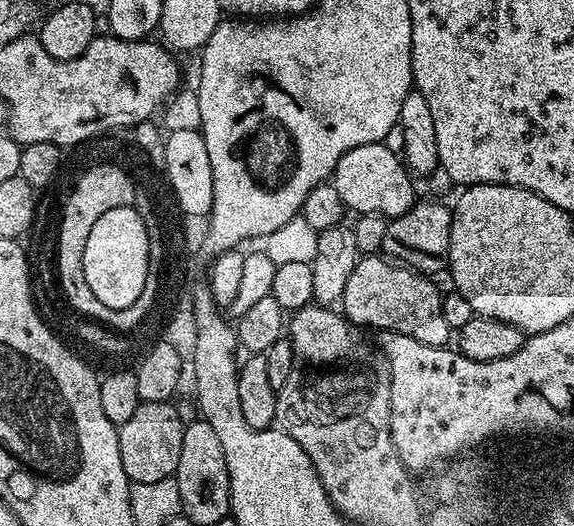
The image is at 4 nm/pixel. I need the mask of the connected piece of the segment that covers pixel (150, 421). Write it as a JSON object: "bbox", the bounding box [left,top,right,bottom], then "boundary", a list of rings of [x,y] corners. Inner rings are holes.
{"bbox":[118,402,186,484],"boundary":[[[141,402],[138,408],[134,408],[134,416],[118,428],[118,452],[122,456],[122,468],[126,468],[129,483],[155,484],[175,475],[178,456],[182,453],[186,418],[174,407],[172,402]]]}

